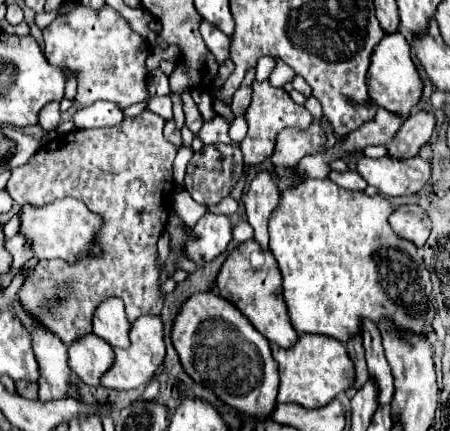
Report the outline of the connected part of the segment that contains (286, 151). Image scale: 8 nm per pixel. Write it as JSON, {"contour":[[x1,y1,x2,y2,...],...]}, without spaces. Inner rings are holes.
{"contour":[[309,96,305,102,305,108,311,112,311,126,305,130,299,128,285,128,277,134,277,144,275,144,275,152,271,156,275,166,297,166,299,160,303,156,309,154,317,154,323,144,327,142,327,136,321,128,321,104,315,96]]}

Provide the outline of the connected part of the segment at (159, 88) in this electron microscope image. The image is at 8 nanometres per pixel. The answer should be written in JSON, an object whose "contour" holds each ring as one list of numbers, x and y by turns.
{"contour":[[153,70,153,72,149,74,149,90,151,90,155,96,169,94,169,82,167,82,167,76,165,76,161,70]]}

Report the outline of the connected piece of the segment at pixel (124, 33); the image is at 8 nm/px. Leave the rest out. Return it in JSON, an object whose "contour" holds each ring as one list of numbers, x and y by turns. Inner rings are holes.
{"contour":[[75,6,73,10,57,16,45,30,45,56,49,64,67,66,77,74,79,90,75,100,81,106,91,106,97,100,115,102,121,110,131,104,147,102,147,66,149,44,131,30,129,22,113,8,93,10]]}

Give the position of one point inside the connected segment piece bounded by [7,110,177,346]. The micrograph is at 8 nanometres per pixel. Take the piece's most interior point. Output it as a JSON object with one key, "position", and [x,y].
{"position":[124,173]}

